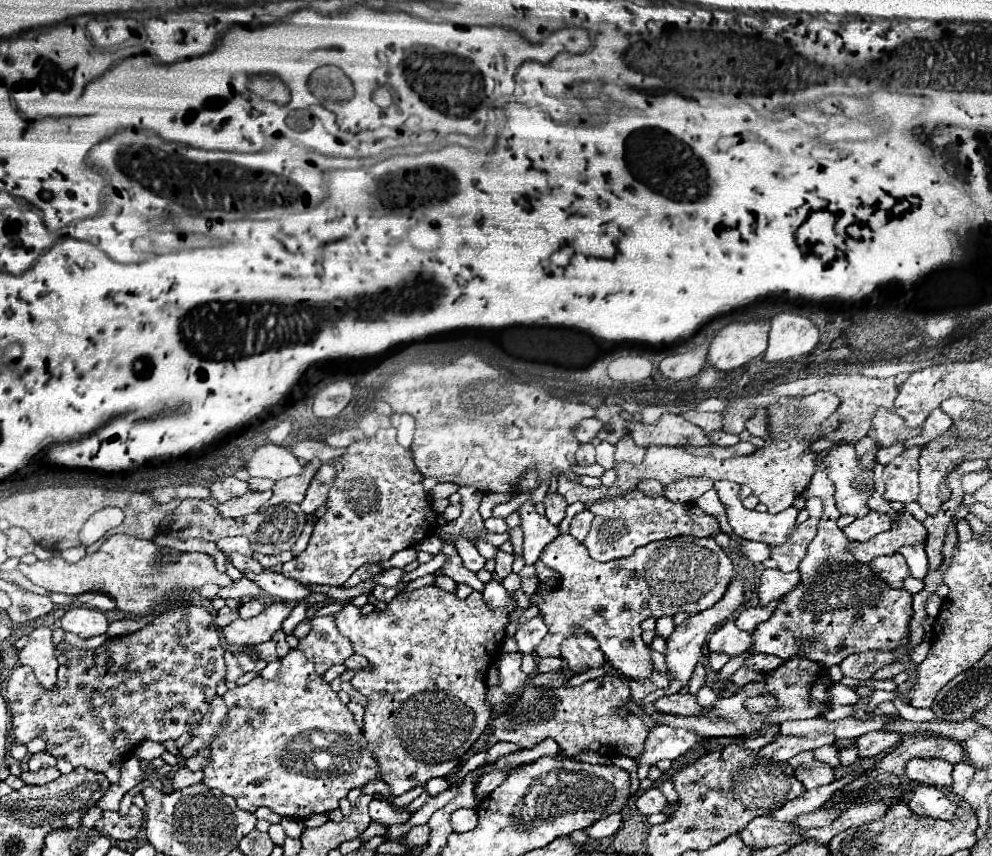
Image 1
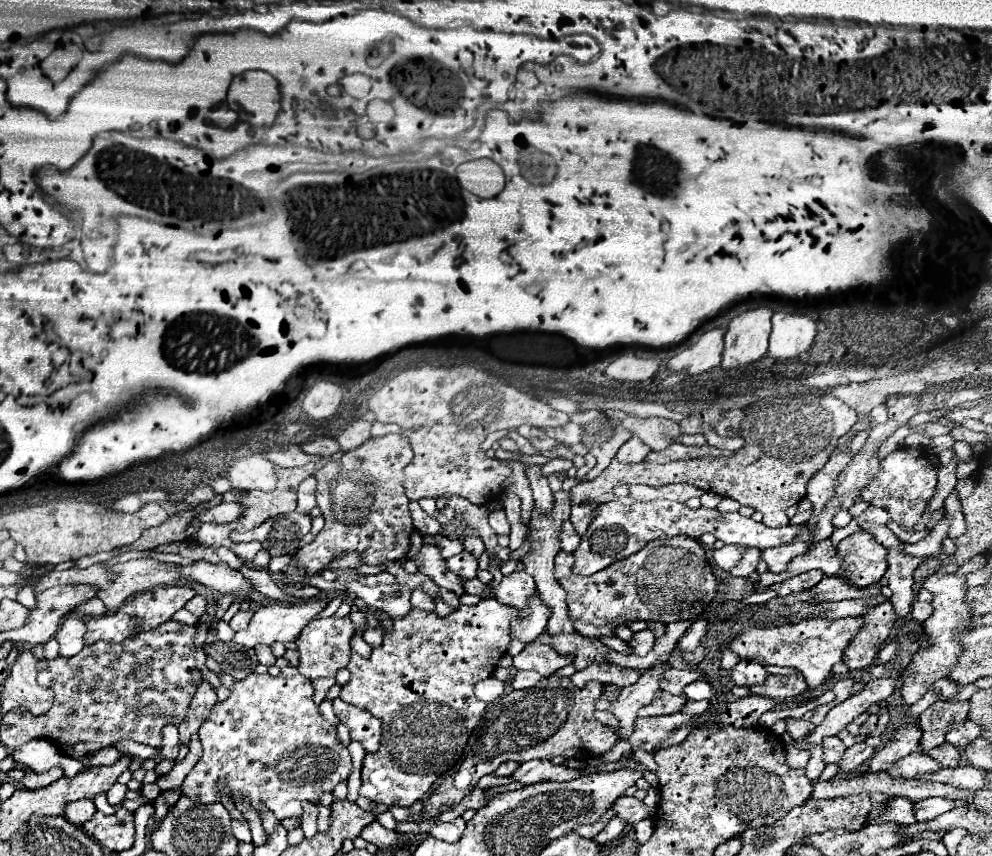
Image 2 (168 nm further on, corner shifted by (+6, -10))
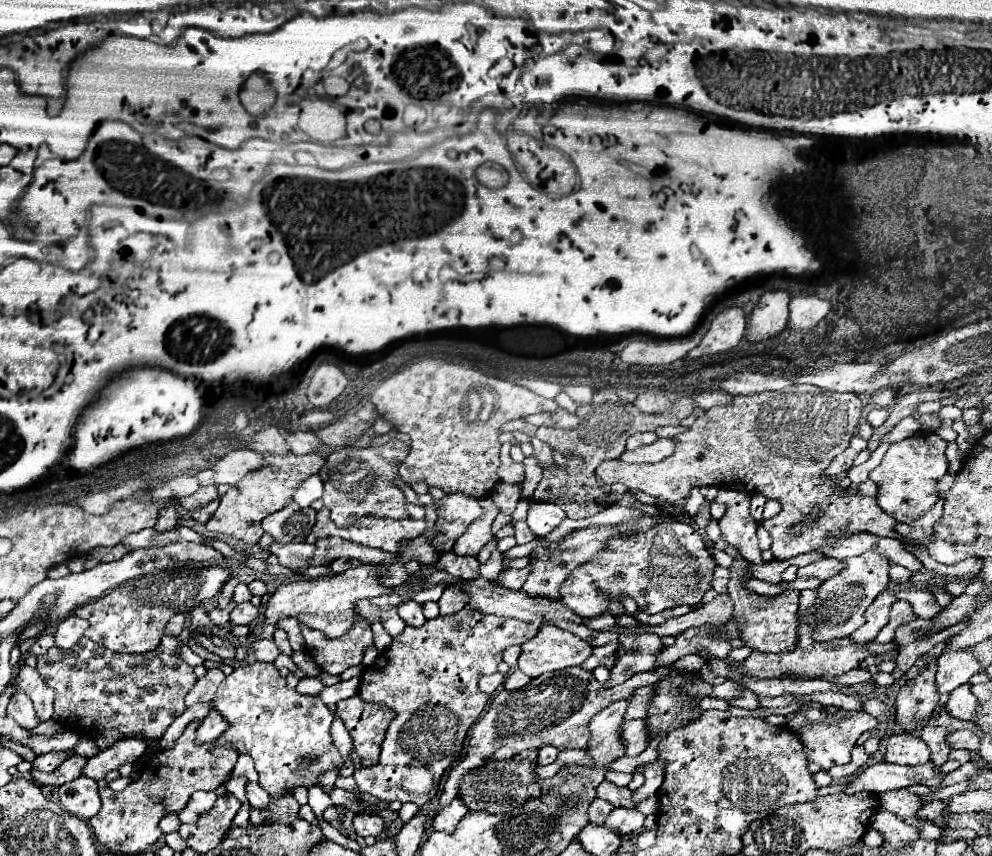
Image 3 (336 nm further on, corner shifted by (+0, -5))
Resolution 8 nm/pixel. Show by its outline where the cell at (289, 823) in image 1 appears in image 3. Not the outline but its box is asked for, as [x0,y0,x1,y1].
[246,782,270,810]

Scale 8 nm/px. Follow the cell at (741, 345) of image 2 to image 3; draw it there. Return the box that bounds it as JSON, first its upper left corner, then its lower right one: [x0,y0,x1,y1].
[744,292,790,342]

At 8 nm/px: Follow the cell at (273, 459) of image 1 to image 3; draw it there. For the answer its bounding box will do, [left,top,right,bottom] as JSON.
[214,450,264,484]

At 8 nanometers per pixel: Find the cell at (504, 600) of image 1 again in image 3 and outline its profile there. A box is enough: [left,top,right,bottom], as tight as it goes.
[438,552,480,580]

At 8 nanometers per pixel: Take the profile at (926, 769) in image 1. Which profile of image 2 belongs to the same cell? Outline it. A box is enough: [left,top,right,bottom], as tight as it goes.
[888,751,940,779]

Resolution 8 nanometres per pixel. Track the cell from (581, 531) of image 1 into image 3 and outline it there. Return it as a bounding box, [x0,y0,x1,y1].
[526,502,566,536]

